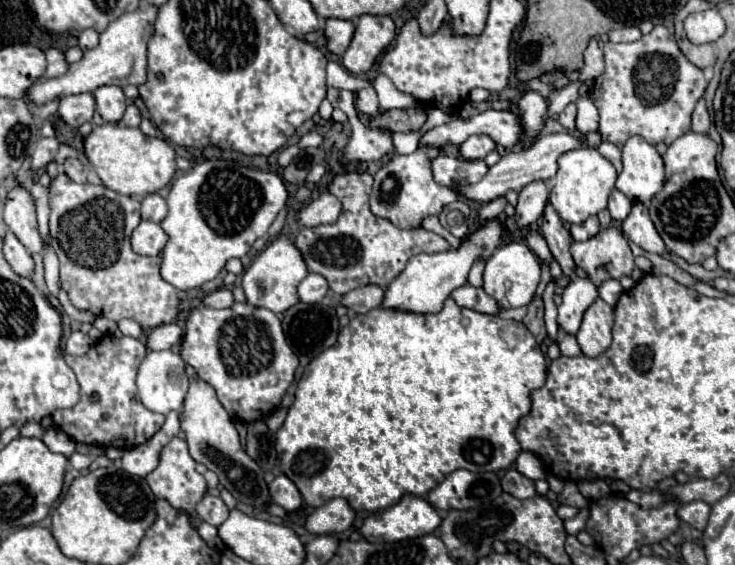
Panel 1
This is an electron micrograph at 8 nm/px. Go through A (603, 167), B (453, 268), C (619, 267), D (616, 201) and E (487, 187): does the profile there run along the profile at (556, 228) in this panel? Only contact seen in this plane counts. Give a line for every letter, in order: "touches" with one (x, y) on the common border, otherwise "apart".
A: touches (557, 214)
B: apart
C: touches (571, 255)
D: apart
E: apart

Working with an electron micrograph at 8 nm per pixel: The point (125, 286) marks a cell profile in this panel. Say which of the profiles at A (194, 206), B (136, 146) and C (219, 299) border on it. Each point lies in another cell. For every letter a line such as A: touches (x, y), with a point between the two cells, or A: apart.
A: touches (170, 282)
B: touches (112, 190)
C: apart

